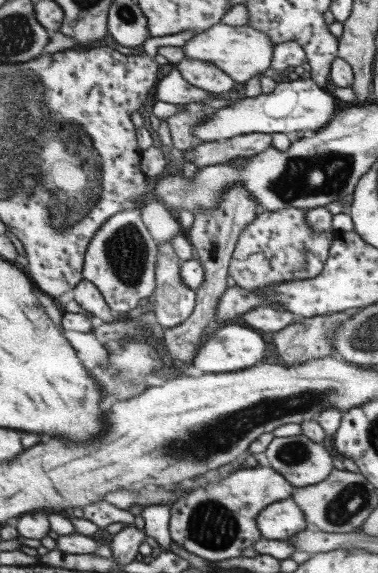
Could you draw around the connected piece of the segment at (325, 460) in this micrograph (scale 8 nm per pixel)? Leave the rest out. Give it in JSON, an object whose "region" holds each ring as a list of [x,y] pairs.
{"region":[[[306,434],[294,437],[276,436],[267,446],[265,454],[272,468],[297,488],[318,484],[326,480],[335,469],[334,462],[332,462],[334,451],[331,449],[330,442],[316,443]]]}

